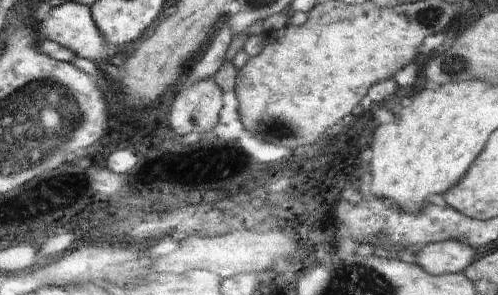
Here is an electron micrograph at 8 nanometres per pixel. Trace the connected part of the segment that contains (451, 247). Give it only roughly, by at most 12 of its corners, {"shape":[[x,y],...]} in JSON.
{"shape":[[457,240],[422,246],[416,264],[432,276],[471,266],[474,249]]}

